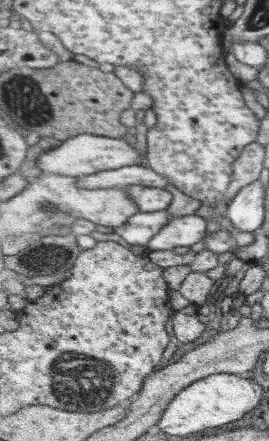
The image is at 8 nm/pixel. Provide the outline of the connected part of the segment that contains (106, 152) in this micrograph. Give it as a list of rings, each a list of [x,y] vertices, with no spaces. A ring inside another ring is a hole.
[[[77,134],[68,140],[62,142],[60,146],[53,148],[52,150],[46,149],[39,156],[39,161],[36,161],[33,164],[33,167],[37,165],[37,169],[34,171],[42,173],[54,173],[55,175],[68,175],[69,177],[88,176],[100,171],[107,171],[113,169],[119,169],[120,167],[132,166],[132,165],[141,165],[141,153],[136,146],[123,141],[123,139],[109,138],[93,134]]]

